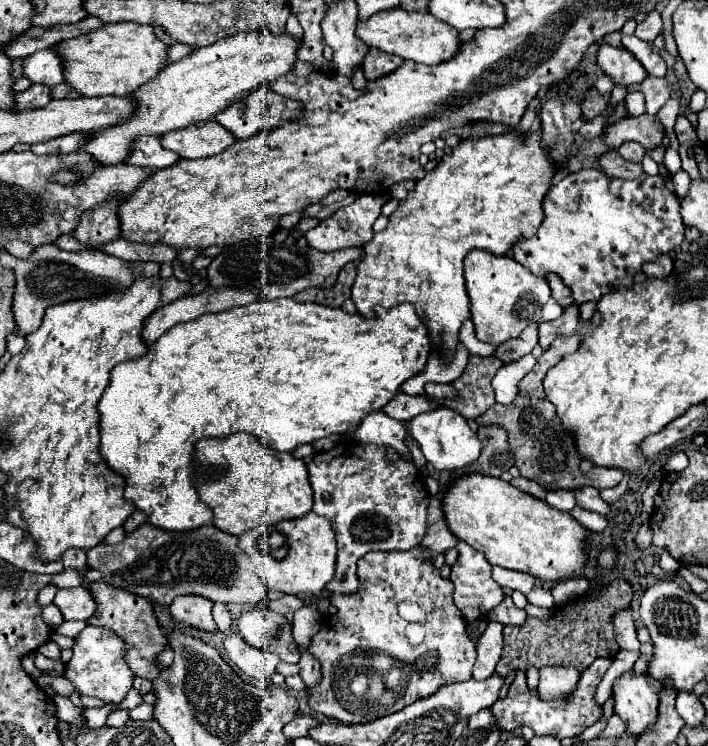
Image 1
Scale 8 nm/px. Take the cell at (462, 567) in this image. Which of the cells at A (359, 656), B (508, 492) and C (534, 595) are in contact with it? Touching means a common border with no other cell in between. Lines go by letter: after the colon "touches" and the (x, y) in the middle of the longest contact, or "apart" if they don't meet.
A: touches (455, 604)
B: touches (476, 551)
C: apart

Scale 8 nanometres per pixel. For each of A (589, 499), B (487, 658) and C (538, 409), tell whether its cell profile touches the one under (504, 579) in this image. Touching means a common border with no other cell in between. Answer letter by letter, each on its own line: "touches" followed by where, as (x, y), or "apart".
A: apart
B: apart
C: apart

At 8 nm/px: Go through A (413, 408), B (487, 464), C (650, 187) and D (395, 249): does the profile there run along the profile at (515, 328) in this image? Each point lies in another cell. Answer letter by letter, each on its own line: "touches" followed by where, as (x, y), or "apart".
A: apart
B: apart
C: touches (524, 266)
D: touches (464, 275)

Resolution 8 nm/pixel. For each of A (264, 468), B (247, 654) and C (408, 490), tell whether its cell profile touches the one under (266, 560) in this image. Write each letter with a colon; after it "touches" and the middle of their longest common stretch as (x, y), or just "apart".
A: touches (275, 522)
B: apart
C: touches (335, 543)

